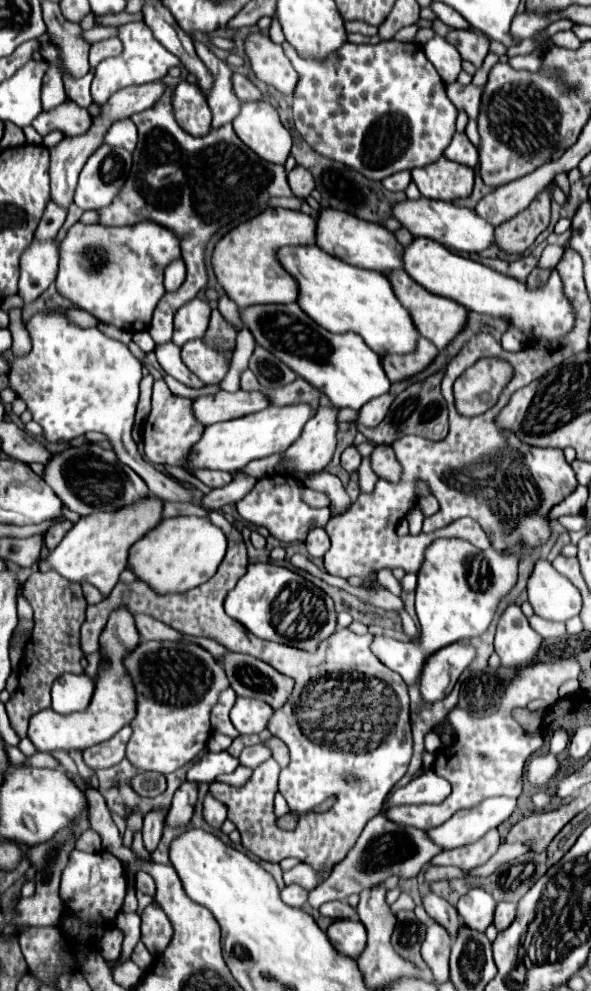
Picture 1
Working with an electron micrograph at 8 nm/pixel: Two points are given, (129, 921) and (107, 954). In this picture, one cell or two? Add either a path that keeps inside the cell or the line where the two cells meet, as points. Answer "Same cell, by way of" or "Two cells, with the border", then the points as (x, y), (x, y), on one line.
Two cells, with the border (113, 927), (116, 927), (118, 928), (118, 930), (121, 930), (123, 932), (123, 946), (120, 960)

